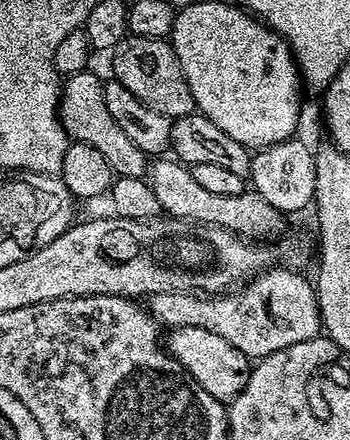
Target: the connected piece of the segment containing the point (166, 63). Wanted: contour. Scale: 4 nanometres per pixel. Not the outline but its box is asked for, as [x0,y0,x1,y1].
[111,35,194,118]

